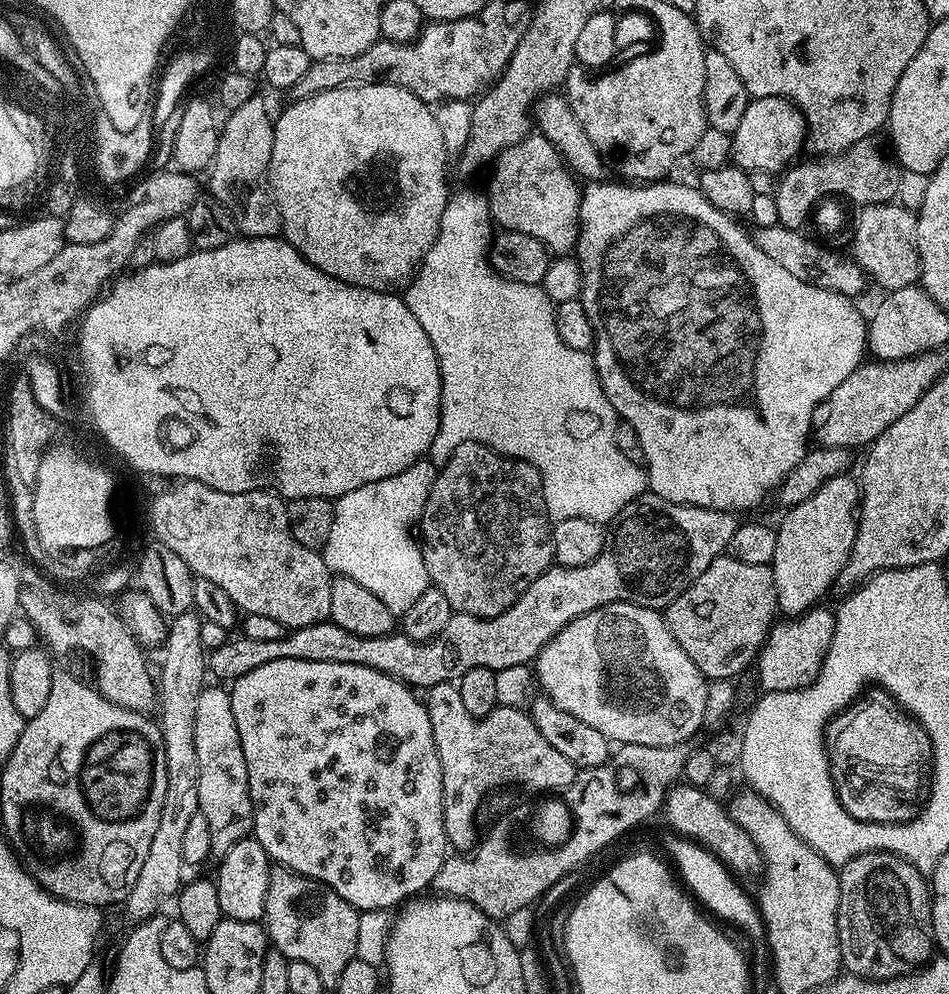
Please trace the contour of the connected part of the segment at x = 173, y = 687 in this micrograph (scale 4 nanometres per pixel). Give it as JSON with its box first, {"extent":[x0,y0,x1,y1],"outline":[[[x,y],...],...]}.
{"extent":[122,610,206,918],"outline":[[[189,610],[179,612],[166,624],[160,678],[158,674],[158,723],[166,758],[166,794],[162,797],[162,814],[158,814],[158,826],[154,830],[154,838],[150,838],[146,860],[138,870],[134,886],[122,901],[122,908],[136,916],[134,918],[153,917],[167,900],[169,903],[180,891],[180,875],[186,871],[182,858],[184,832],[190,818],[197,816],[200,811],[198,754],[194,754],[194,706],[198,706],[198,694],[206,677],[206,650],[200,637],[201,623],[201,617]]]}

